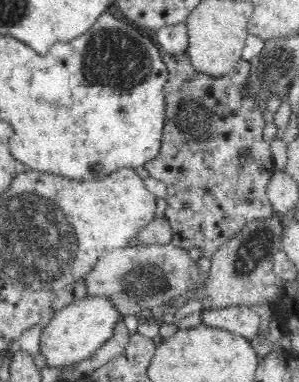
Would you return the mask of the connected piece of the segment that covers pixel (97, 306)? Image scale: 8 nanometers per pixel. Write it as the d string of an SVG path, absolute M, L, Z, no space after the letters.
M87 295L81 299L72 301L63 309L60 309L45 326L42 343L43 357L48 366L77 365L79 361L89 360L113 335L116 327L124 323L124 313L119 311L116 301L108 295Z

